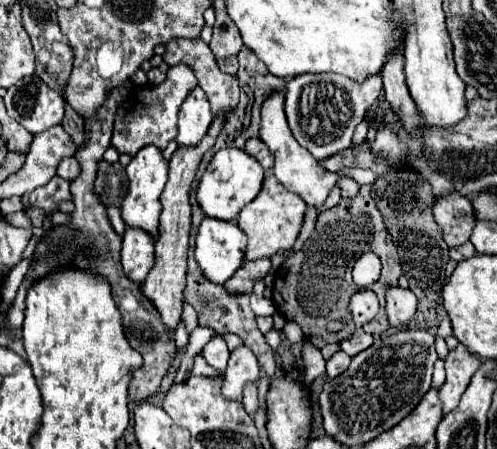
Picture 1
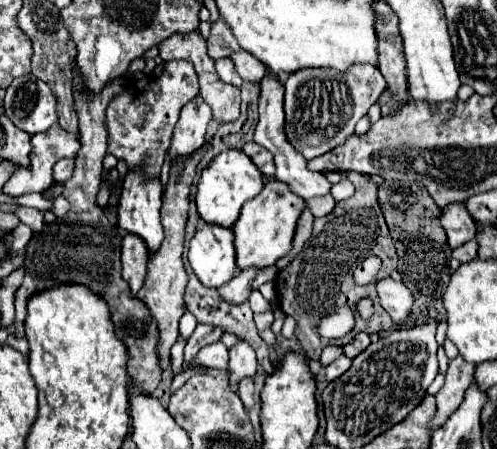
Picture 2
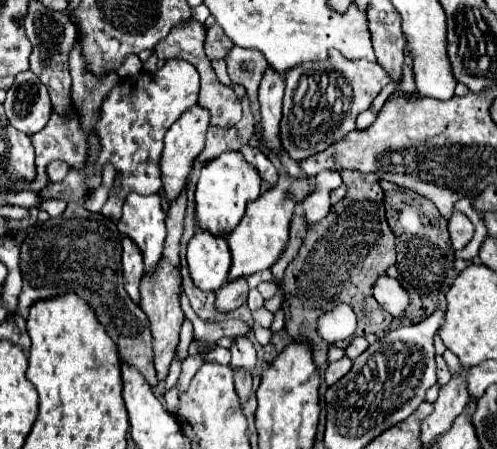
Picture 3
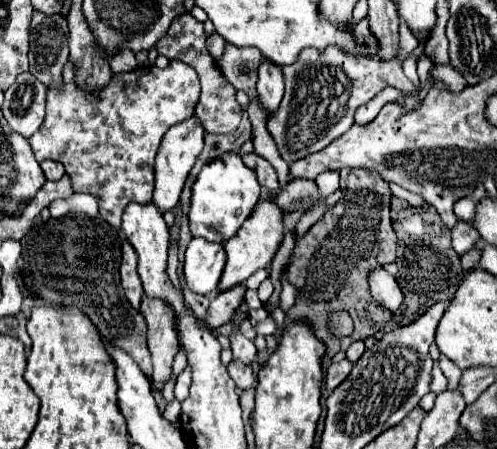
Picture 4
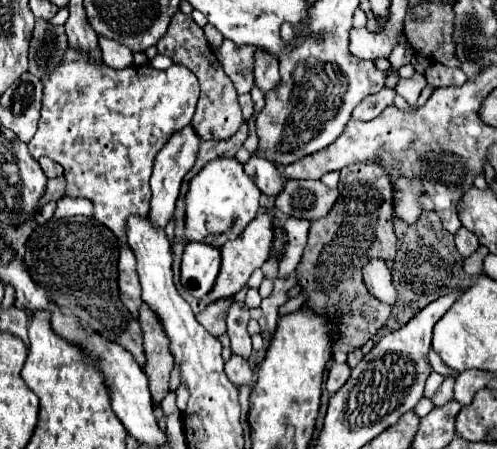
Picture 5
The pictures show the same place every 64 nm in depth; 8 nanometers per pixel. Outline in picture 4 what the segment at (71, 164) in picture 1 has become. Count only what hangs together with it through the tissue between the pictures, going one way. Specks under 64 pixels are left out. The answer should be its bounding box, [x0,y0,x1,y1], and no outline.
[40,160,64,180]

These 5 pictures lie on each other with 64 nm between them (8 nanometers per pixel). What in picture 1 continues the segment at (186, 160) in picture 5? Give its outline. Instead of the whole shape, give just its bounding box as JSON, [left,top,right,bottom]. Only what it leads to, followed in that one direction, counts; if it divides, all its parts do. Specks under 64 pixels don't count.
[176,86,212,148]

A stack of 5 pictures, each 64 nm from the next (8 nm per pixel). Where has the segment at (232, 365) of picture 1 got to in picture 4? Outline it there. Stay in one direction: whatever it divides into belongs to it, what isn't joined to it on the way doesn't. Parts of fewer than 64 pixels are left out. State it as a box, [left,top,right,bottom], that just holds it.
[230,308,256,364]

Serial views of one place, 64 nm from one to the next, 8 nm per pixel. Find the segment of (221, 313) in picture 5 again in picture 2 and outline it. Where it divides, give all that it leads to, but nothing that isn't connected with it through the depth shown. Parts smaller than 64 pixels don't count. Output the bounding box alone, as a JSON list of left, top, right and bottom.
[218,268,258,304]

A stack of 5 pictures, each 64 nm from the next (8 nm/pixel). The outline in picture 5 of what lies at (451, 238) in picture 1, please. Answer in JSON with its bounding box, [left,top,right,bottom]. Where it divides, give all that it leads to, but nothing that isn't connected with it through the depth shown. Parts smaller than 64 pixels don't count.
[456,228,480,258]

